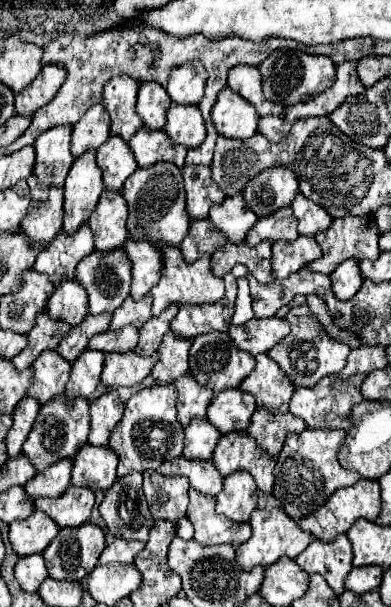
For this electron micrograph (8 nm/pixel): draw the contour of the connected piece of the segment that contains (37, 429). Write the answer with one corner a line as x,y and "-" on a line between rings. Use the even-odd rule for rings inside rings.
62,394
62,396
52,398
48,404
44,404
40,408
40,414
38,414
38,418
34,422
34,428
28,434
28,440
24,442
22,450
30,458
34,468
40,472
40,470
46,470
48,466
52,466
56,460
74,458
80,444
84,444
86,438
88,438
88,428
90,428
88,400
86,398
68,400

